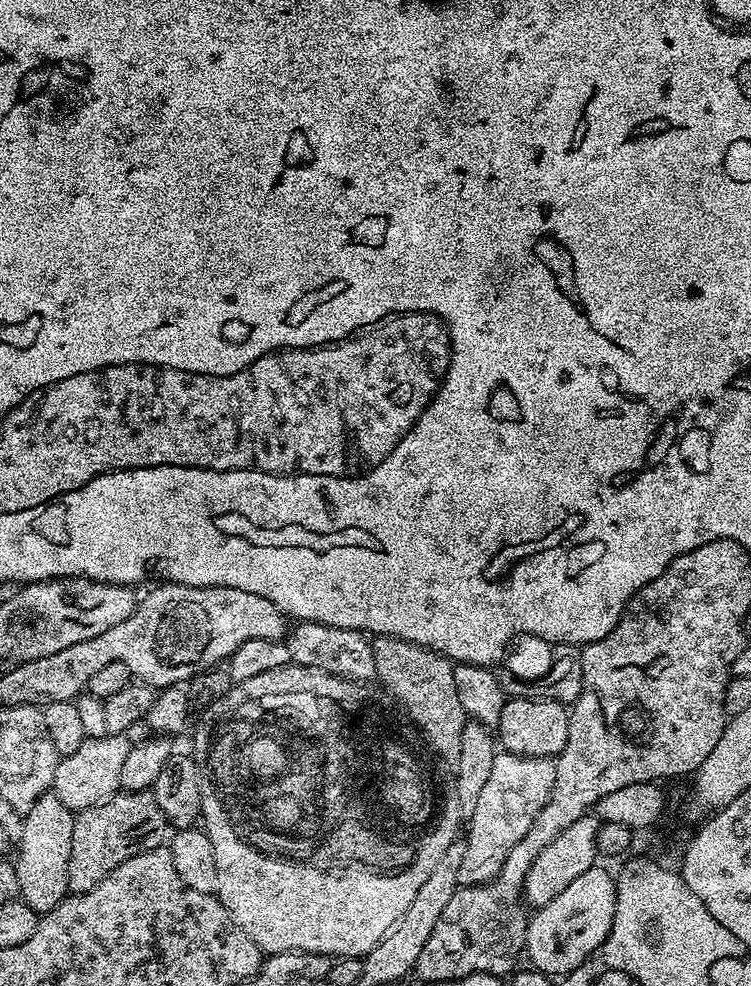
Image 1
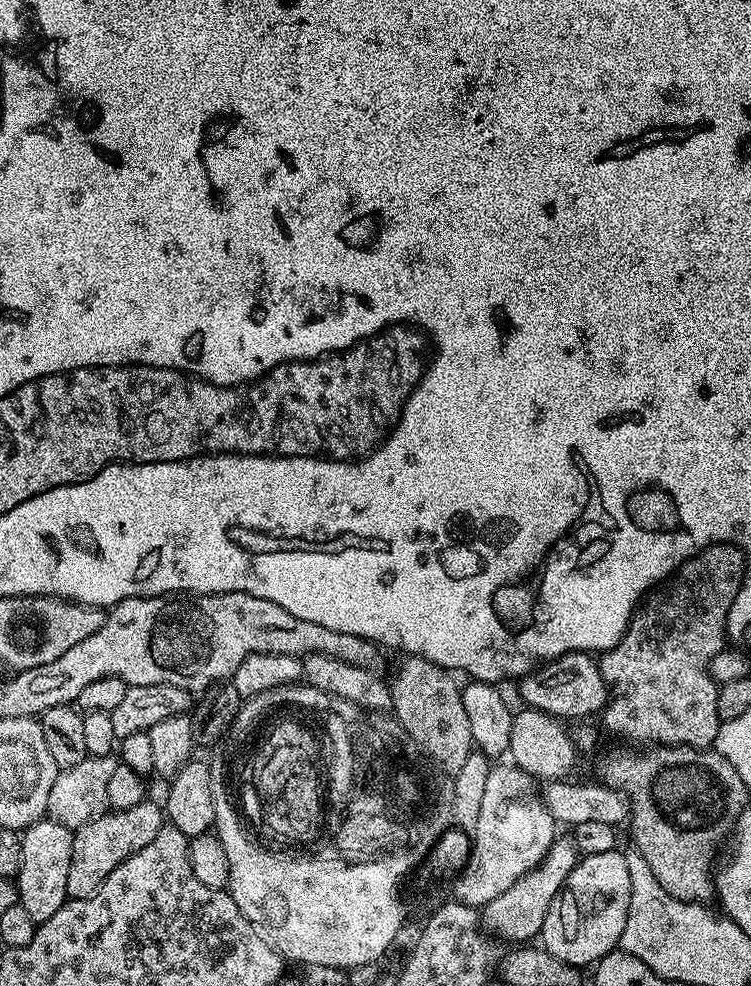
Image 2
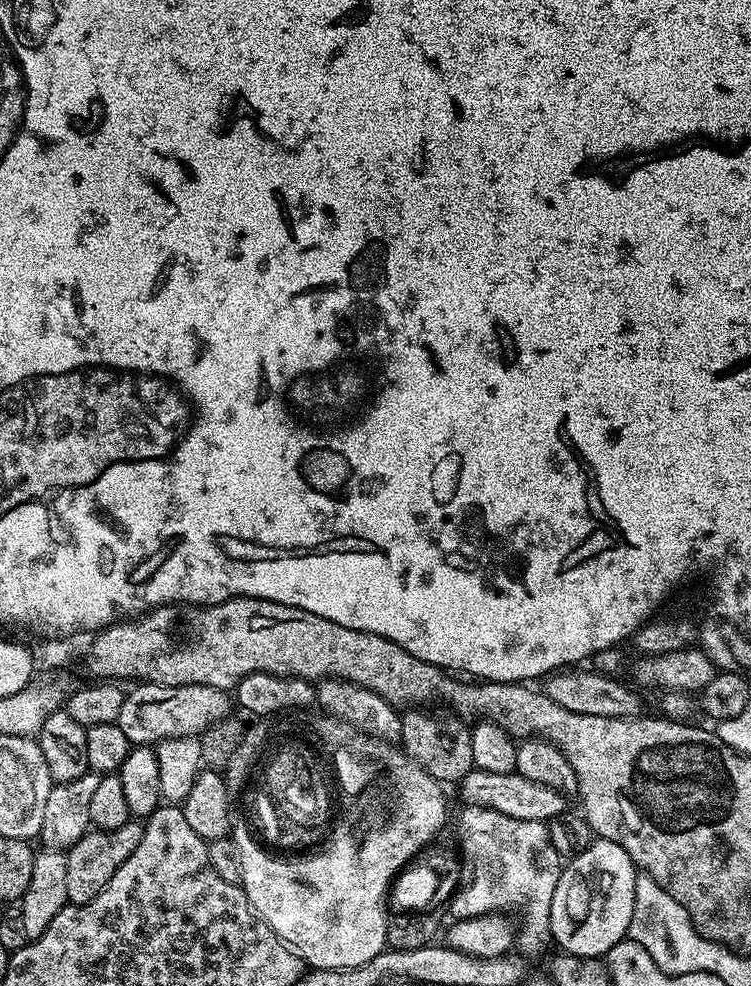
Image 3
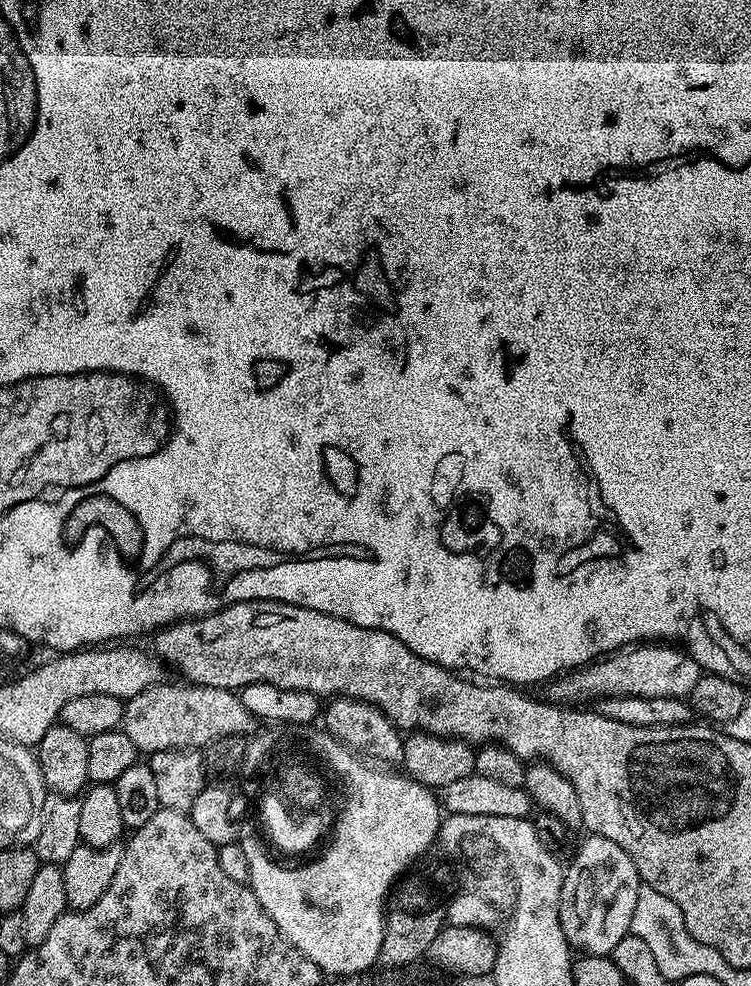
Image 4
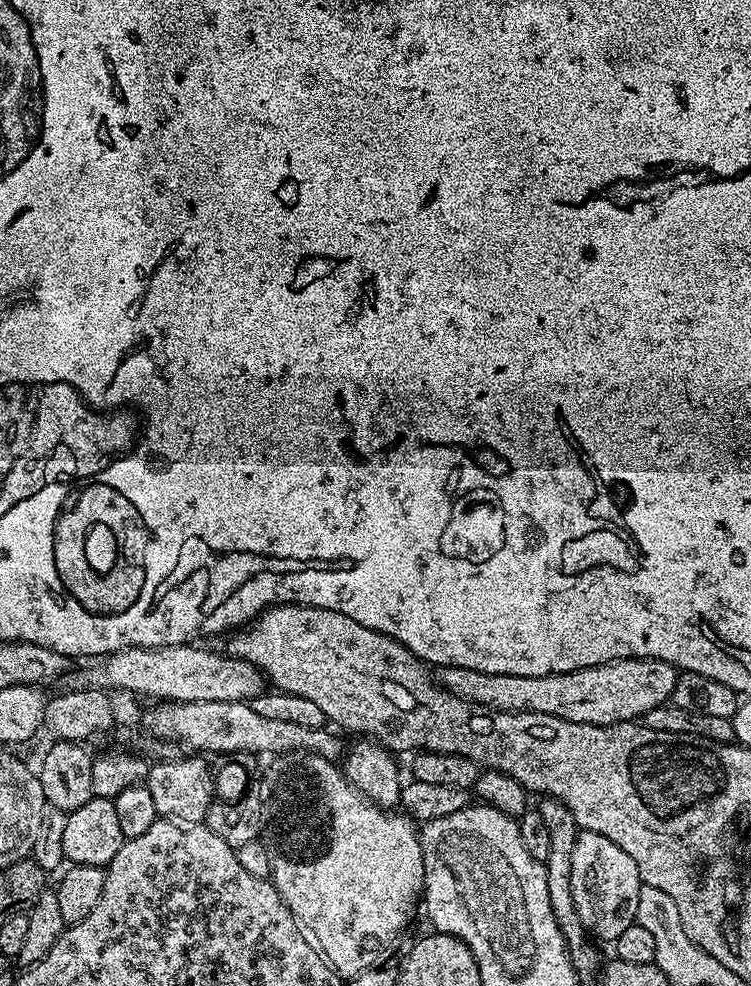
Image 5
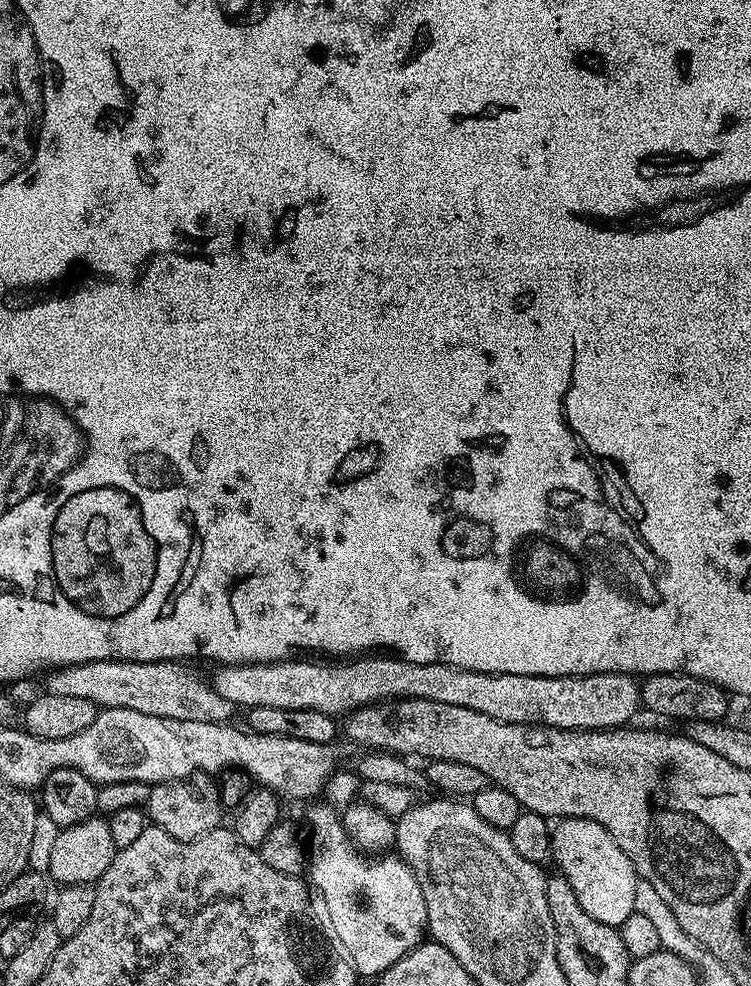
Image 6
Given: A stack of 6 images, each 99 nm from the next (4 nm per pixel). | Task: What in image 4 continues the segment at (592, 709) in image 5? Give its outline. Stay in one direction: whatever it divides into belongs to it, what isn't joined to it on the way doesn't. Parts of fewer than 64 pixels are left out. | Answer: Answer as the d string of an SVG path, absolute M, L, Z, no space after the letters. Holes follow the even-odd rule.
M641 642L635 646L625 646L583 668L569 670L547 681L547 699L561 706L580 706L583 700L595 702L606 696L633 696L634 698L678 698L683 700L691 697L694 686L702 674L702 669L694 658L680 646L669 646L664 642Z

